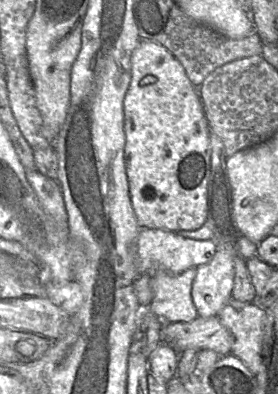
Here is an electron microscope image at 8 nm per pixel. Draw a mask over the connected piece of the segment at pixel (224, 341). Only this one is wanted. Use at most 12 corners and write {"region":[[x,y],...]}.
{"region":[[217,316],[163,323],[161,342],[178,353],[231,352],[232,336]]}

